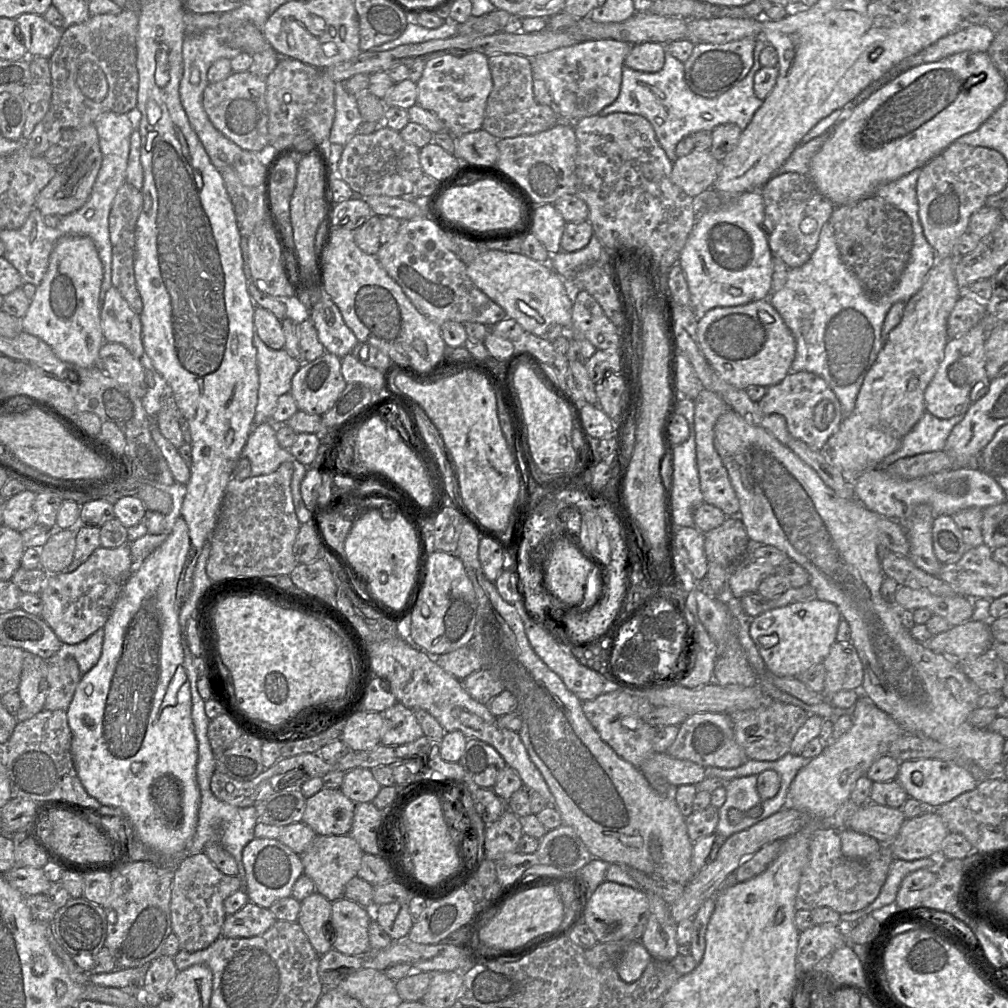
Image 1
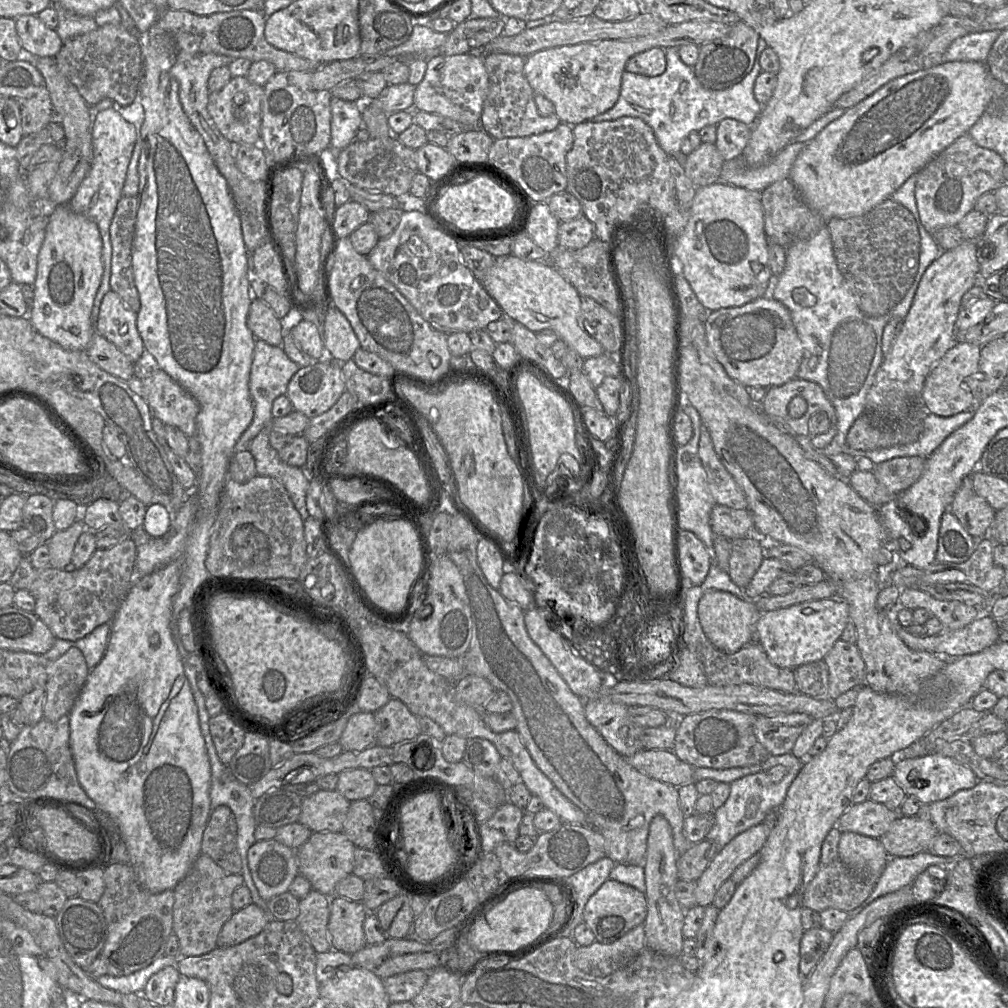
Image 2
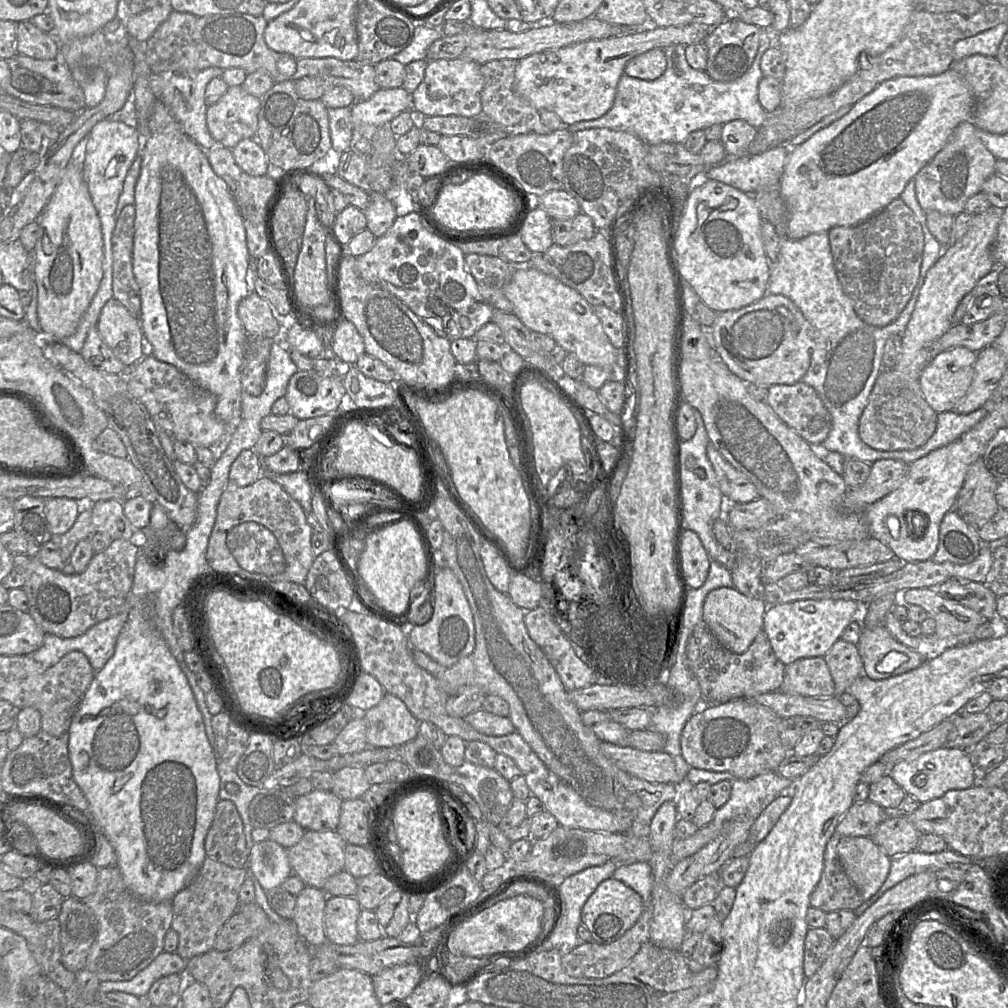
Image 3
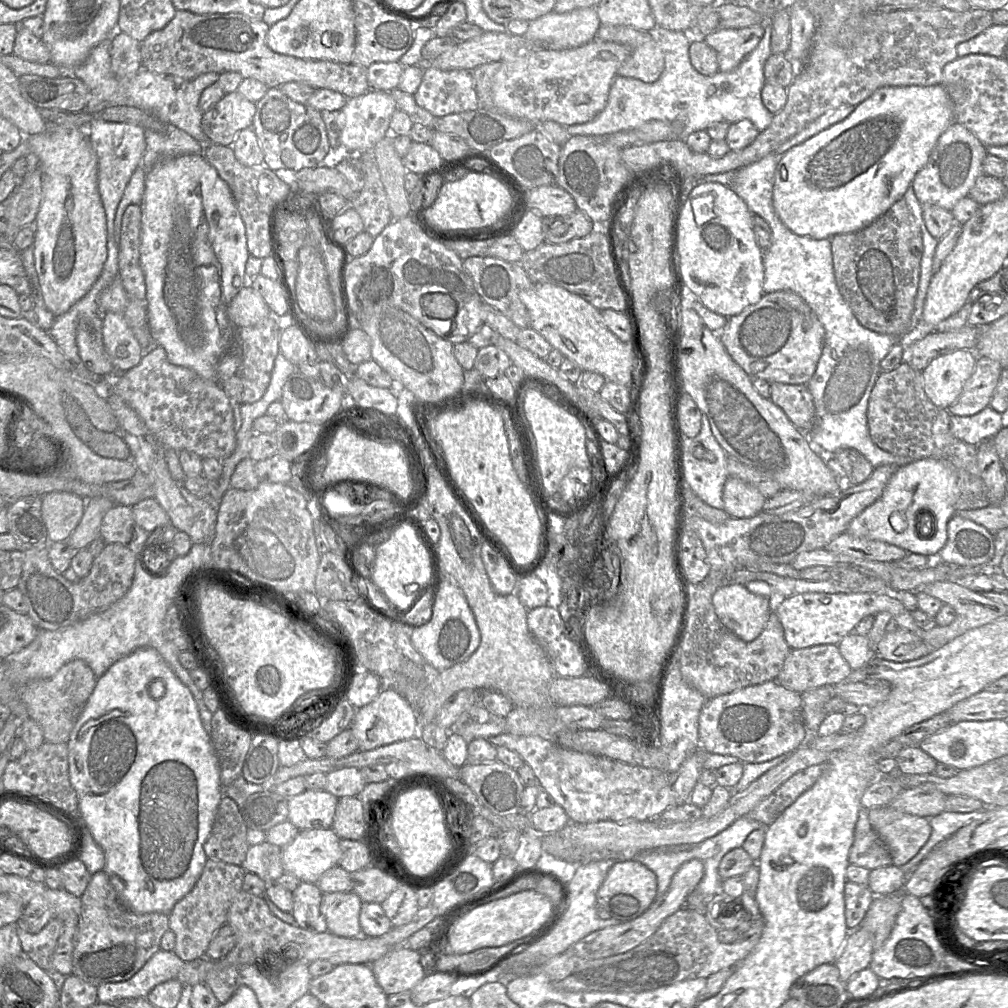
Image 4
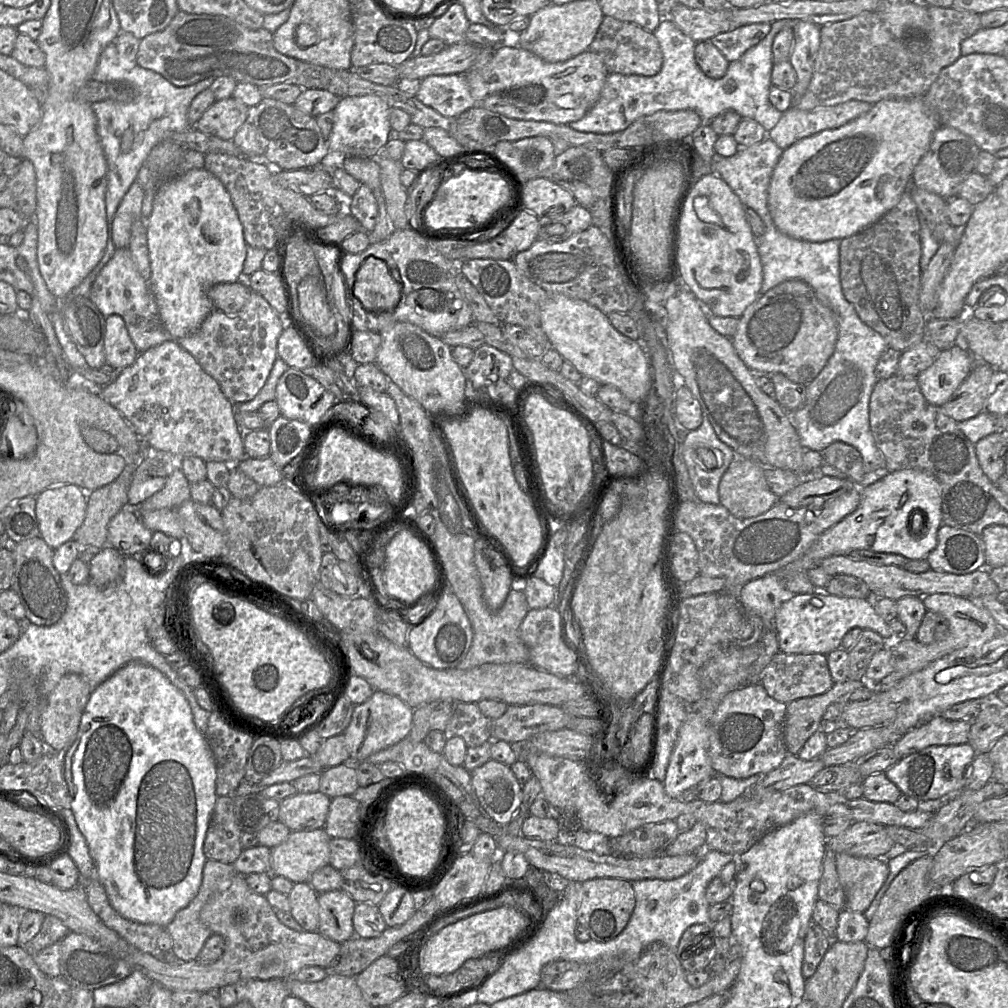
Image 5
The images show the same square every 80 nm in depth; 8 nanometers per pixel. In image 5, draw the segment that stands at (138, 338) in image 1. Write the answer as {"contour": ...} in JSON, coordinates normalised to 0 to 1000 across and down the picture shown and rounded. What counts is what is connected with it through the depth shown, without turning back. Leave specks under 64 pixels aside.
{"contour":[[[108,313],[104,319],[103,350],[108,364],[120,368],[130,363],[138,349],[134,344],[119,313]]]}

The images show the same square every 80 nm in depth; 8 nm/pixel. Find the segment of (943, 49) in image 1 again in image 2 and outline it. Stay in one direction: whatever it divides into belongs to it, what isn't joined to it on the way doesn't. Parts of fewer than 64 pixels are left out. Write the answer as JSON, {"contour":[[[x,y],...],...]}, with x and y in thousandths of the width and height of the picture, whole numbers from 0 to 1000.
{"contour":[[[974,31],[949,38],[937,53],[937,62],[978,62],[981,52],[993,31]]]}

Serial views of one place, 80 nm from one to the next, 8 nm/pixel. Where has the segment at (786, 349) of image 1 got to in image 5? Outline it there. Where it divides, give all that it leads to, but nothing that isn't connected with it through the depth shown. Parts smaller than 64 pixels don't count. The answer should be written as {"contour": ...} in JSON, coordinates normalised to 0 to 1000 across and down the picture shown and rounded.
{"contour":[[[796,278],[778,279],[744,302],[733,314],[726,341],[736,358],[749,371],[776,370],[789,380],[802,382],[814,369],[828,347],[831,333],[830,316],[826,309]]]}

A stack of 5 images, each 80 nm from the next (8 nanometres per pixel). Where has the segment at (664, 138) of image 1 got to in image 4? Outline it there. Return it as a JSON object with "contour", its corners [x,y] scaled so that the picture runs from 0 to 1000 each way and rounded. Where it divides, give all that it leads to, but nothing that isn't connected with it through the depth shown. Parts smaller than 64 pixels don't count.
{"contour":[[[764,20],[758,22],[758,35],[750,48],[734,63],[734,64],[724,71],[712,70],[708,74],[697,74],[693,72],[686,63],[684,58],[684,47],[688,40],[684,32],[668,31],[656,27],[650,27],[646,30],[649,40],[658,51],[660,59],[660,67],[656,75],[647,82],[641,82],[630,77],[624,77],[612,74],[605,86],[603,99],[600,107],[587,119],[563,125],[563,131],[567,134],[601,134],[618,129],[624,129],[636,125],[646,119],[655,120],[675,120],[679,122],[679,130],[675,133],[675,139],[680,140],[682,136],[690,130],[700,129],[709,121],[729,122],[734,119],[744,119],[753,129],[759,129],[767,118],[758,105],[755,98],[755,90],[760,82],[758,75],[758,63],[765,52],[765,23]]]}

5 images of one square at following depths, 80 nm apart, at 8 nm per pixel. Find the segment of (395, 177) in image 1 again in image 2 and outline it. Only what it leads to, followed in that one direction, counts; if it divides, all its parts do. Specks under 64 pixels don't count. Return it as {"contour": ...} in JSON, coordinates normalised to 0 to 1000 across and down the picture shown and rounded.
{"contour":[[[389,134],[384,137],[367,137],[362,141],[350,140],[335,156],[333,176],[356,187],[395,196],[406,190],[409,178],[415,171],[413,149],[401,145]]]}

